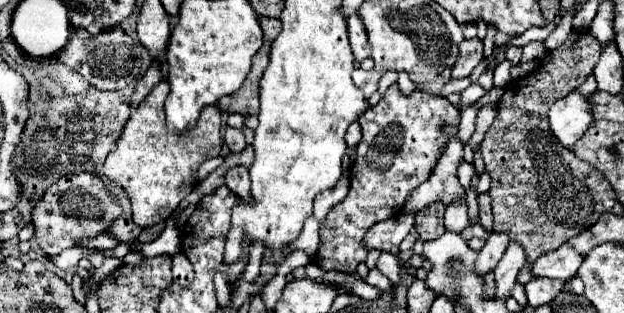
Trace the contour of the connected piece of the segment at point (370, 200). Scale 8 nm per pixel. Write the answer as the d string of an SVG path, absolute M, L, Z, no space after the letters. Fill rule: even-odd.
M393 85L391 89L387 89L387 93L381 97L381 101L375 107L369 107L359 117L359 127L363 137L357 145L357 157L351 169L349 195L327 213L323 227L319 227L321 243L315 255L315 265L321 267L323 271L343 271L343 273L357 271L357 265L367 259L367 247L363 245L365 233L375 223L397 217L401 213L401 205L405 203L407 195L429 179L439 157L445 153L449 139L455 137L459 131L459 111L443 97L429 95L423 91L415 91L413 95L405 97L397 89L397 85Z

